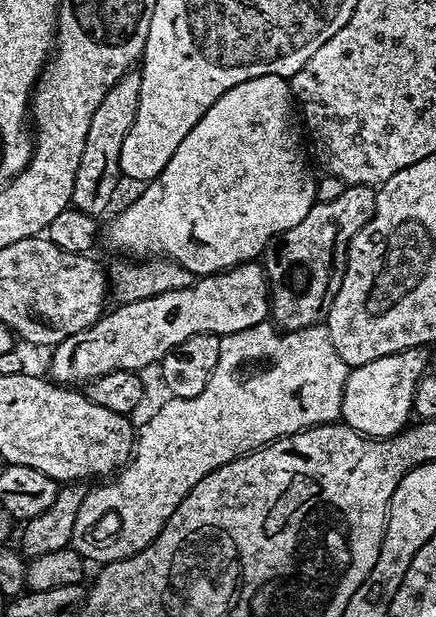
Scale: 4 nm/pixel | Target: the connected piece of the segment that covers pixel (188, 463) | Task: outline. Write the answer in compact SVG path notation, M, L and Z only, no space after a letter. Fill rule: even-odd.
M265 319L254 327L246 327L246 331L223 334L218 367L214 367L214 375L210 375L206 391L202 391L202 395L194 395L194 399L168 399L144 426L139 426L136 448L128 458L128 464L111 479L97 484L100 485L97 489L89 488L85 492L82 507L78 507L71 548L89 562L99 563L120 561L140 553L160 534L170 515L174 515L178 503L182 503L184 496L210 471L228 465L235 457L261 449L279 437L289 437L301 429L313 429L315 425L339 422L344 384L349 372L350 366L338 355L324 323L305 329L278 331L271 320ZM243 361L272 361L272 366L253 377L232 377L232 369L238 368Z

